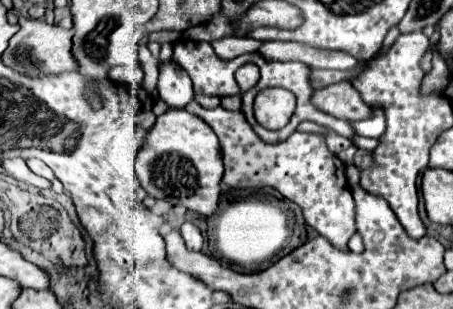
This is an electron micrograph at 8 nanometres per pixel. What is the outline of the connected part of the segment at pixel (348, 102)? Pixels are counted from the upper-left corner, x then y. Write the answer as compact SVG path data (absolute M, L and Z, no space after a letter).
M350 83L330 85L328 89L316 91L312 95L312 103L338 119L360 121L370 117L370 107L362 101L360 93Z

